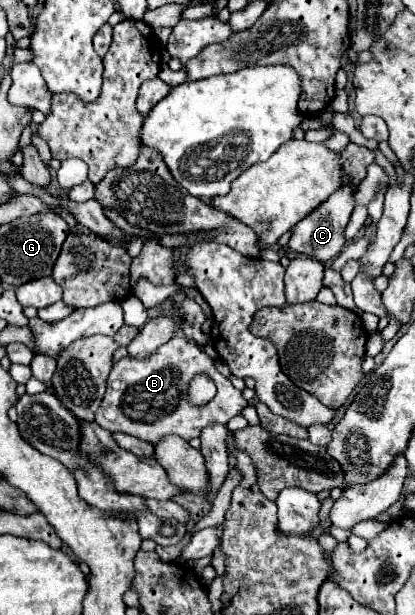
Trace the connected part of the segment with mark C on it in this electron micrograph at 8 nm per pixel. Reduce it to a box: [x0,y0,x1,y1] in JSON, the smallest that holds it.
[288,185,354,263]

